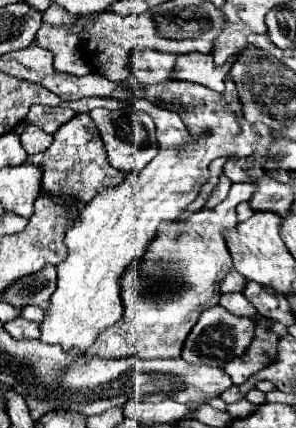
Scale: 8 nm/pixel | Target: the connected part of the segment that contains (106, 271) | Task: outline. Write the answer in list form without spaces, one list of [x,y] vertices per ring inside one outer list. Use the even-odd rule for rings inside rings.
[[[230,77],[226,79],[224,93],[208,91],[204,87],[196,87],[194,83],[172,83],[172,81],[158,83],[158,85],[142,85],[142,83],[134,81],[132,89],[144,89],[144,97],[162,109],[170,109],[170,105],[180,107],[180,111],[176,111],[176,113],[182,115],[182,121],[194,139],[192,139],[192,143],[188,143],[184,147],[168,147],[168,149],[160,151],[138,173],[134,183],[132,183],[132,177],[126,175],[122,185],[102,189],[96,195],[96,199],[92,199],[88,203],[88,211],[82,211],[80,219],[66,231],[64,243],[68,247],[68,257],[56,267],[58,287],[50,299],[46,319],[40,325],[40,331],[42,331],[40,341],[44,341],[44,343],[58,343],[64,349],[78,347],[80,351],[86,351],[106,327],[114,325],[122,317],[124,303],[120,303],[120,271],[124,271],[124,267],[128,267],[128,263],[134,263],[148,249],[148,243],[156,237],[156,229],[162,221],[178,219],[178,215],[196,199],[200,187],[210,177],[208,165],[216,157],[248,157],[248,155],[252,155],[254,145],[268,147],[274,141],[272,131],[264,123],[252,125],[244,119],[242,103],[238,99],[236,85]]]

